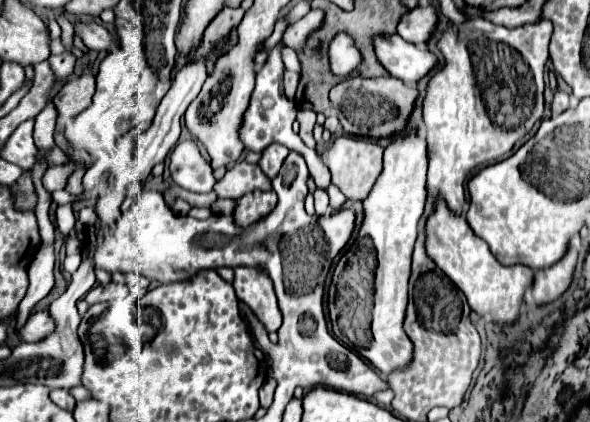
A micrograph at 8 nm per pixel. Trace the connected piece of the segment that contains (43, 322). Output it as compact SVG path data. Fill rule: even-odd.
M34 312L30 314L28 322L20 328L18 334L24 342L40 342L42 338L46 338L46 334L50 334L50 330L54 330L54 324L50 322L50 314Z

